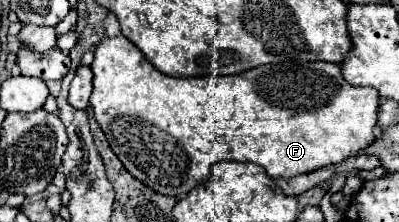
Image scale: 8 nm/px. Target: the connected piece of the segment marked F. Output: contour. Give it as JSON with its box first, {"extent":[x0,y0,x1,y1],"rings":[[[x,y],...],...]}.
{"extent":[90,37,380,197],"rings":[[[106,37],[94,51],[94,91],[90,105],[110,147],[124,167],[144,185],[160,195],[186,197],[190,189],[204,183],[218,161],[256,163],[272,179],[292,179],[320,167],[338,165],[360,153],[374,141],[380,95],[372,87],[354,87],[344,81],[340,65],[300,63],[262,65],[228,77],[176,79],[154,69],[134,43],[126,37]]]}

